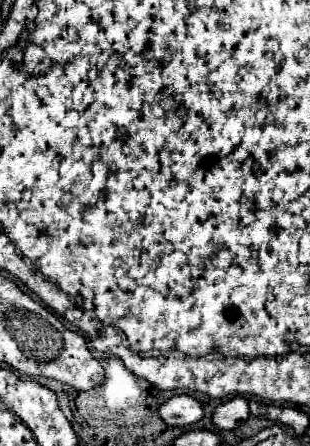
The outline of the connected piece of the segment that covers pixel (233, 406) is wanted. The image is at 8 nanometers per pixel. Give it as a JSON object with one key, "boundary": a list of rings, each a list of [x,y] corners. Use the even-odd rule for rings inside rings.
{"boundary":[[[233,397],[231,401],[225,401],[221,405],[215,407],[213,411],[213,425],[219,429],[235,429],[237,425],[241,425],[245,419],[249,417],[249,407],[247,407],[247,399],[243,397]]]}

